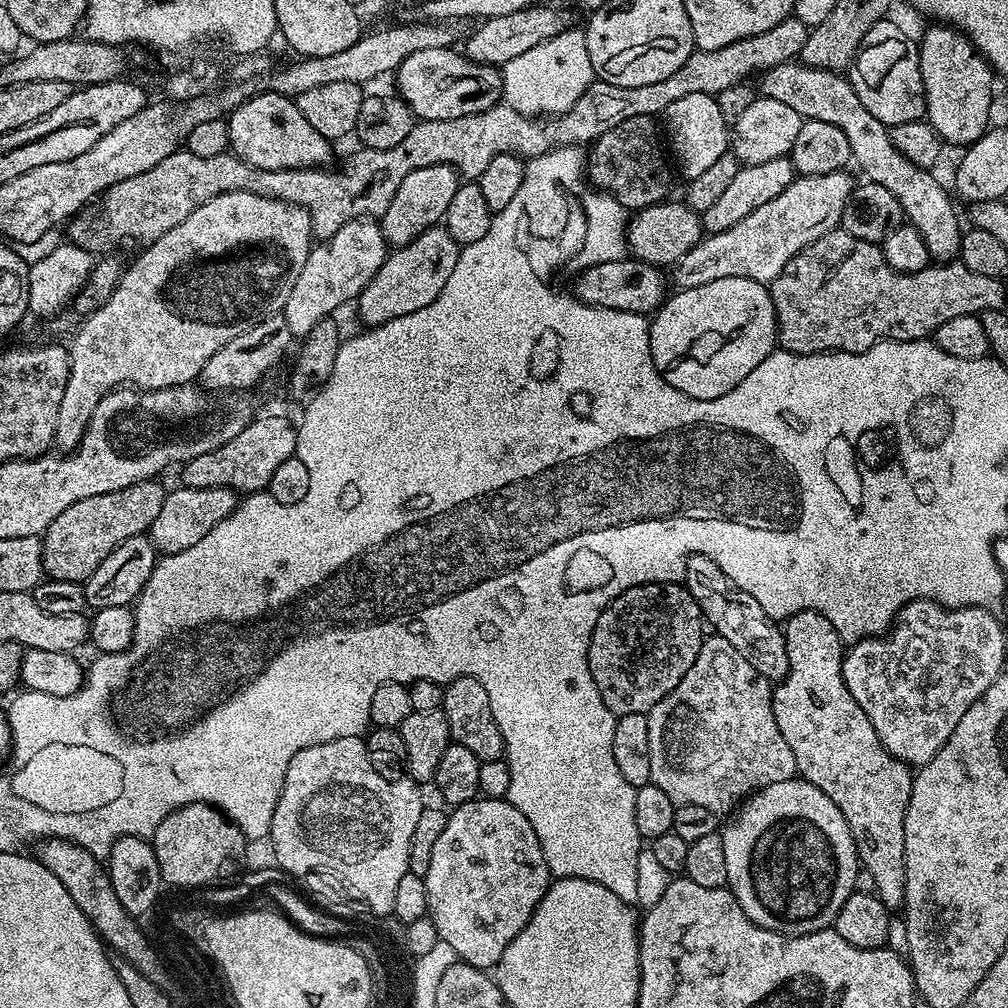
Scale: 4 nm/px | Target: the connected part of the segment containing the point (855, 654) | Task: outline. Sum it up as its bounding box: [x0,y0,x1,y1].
[842,600,1005,766]

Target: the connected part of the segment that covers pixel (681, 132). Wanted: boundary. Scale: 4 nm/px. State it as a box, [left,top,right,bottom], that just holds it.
[662,94,730,181]

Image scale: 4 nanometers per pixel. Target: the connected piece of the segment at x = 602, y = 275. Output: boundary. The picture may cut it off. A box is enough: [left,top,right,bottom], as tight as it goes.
[574,258,670,314]

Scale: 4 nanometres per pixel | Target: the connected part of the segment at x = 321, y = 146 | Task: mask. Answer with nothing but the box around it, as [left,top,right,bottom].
[226,90,334,170]

